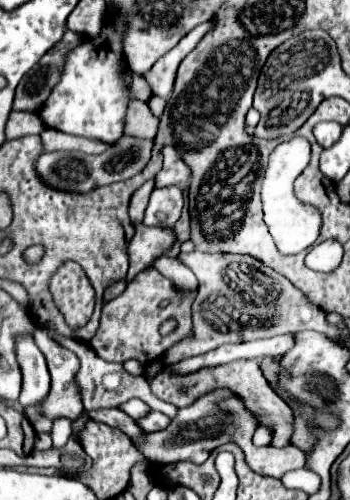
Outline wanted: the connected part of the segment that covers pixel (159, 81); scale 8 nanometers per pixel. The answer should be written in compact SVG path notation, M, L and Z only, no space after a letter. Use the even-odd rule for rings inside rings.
M205 22L197 28L193 28L185 38L181 38L181 42L177 46L173 46L171 52L167 52L159 62L153 64L153 70L149 70L149 74L141 74L149 84L155 96L167 98L173 90L173 82L175 82L175 72L179 62L185 58L185 54L193 48L193 42L197 44L199 38L211 28L211 22Z

